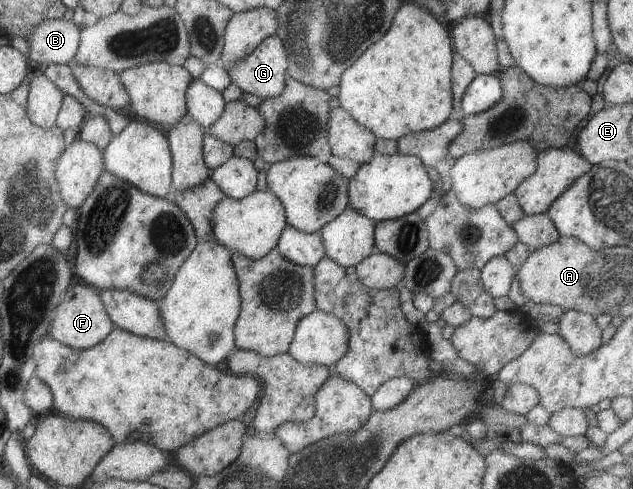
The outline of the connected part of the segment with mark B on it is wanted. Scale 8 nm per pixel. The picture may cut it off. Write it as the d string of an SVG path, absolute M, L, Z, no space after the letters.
M46 19L33 26L24 39L33 63L67 64L76 55L80 30L71 20Z

